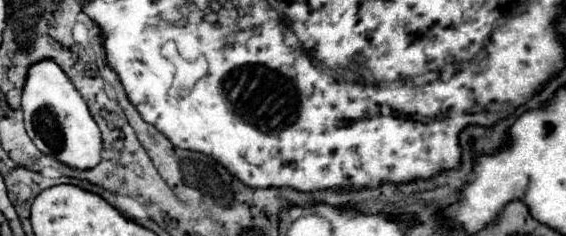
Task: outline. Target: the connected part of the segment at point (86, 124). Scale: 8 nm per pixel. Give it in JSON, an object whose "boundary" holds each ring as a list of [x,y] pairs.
{"boundary":[[[45,59],[29,69],[21,107],[27,135],[43,155],[55,157],[71,169],[93,169],[99,165],[103,153],[101,131],[93,121],[87,103],[55,61]]]}

